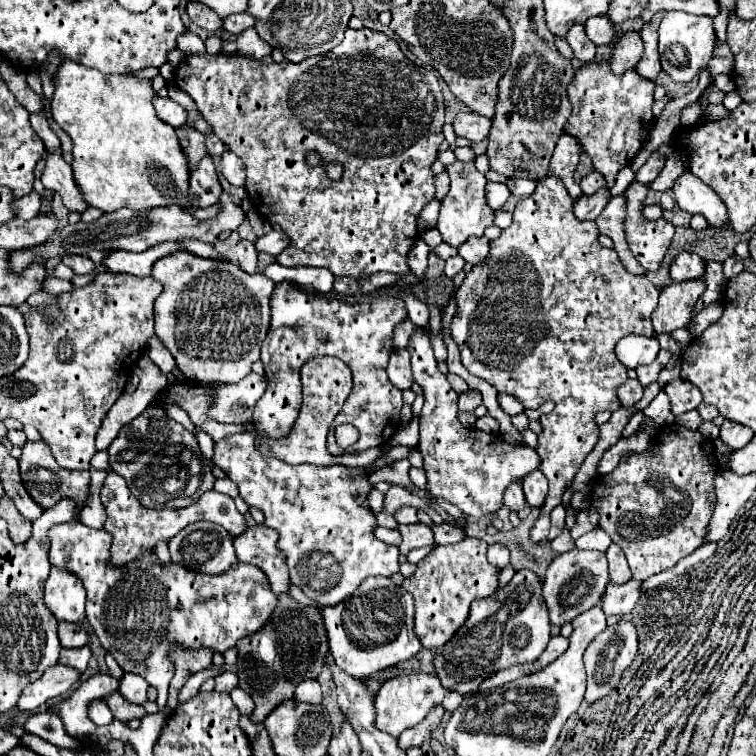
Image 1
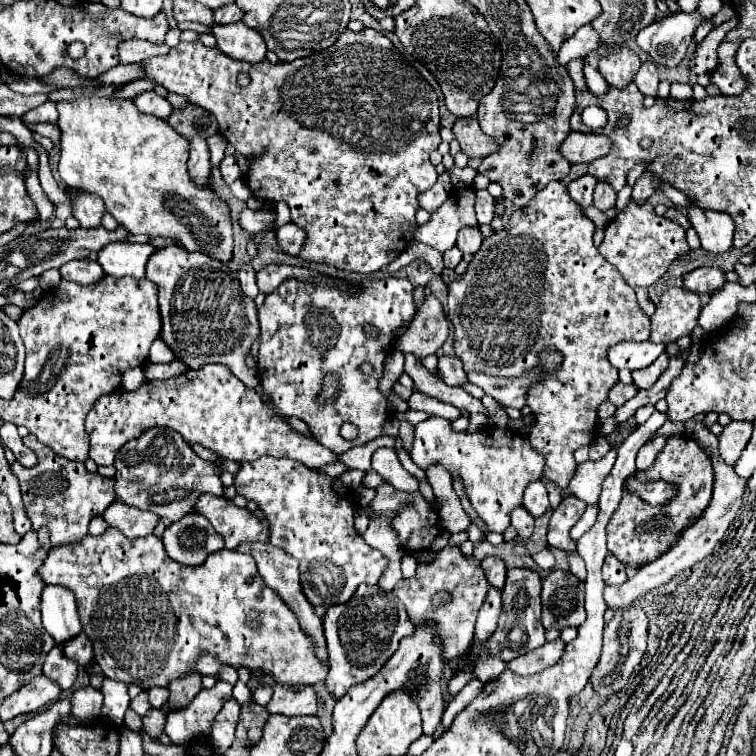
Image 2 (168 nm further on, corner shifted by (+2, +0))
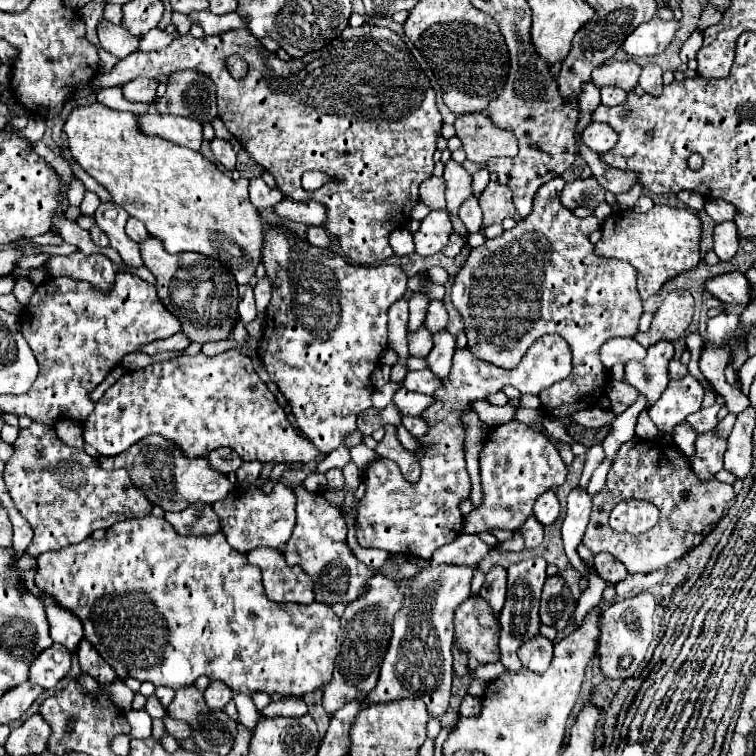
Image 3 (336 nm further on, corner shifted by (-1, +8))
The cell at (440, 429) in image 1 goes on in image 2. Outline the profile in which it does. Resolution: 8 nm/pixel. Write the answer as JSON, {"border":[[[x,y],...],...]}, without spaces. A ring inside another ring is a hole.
{"border":[[[430,416],[428,420],[414,426],[414,442],[410,458],[422,470],[430,464],[444,464],[450,474],[462,478],[466,494],[476,510],[478,518],[484,522],[488,532],[500,532],[510,526],[510,514],[516,506],[522,506],[524,490],[530,482],[542,480],[544,456],[532,450],[528,438],[520,436],[510,428],[486,426],[474,434],[454,432],[450,420],[440,416]]]}

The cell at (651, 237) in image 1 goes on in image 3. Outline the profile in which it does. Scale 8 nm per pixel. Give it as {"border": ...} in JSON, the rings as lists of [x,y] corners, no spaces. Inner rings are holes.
{"border":[[[653,206],[649,212],[633,212],[633,210],[617,210],[609,218],[605,218],[603,236],[595,244],[595,252],[607,258],[619,258],[635,266],[637,270],[637,288],[641,298],[649,298],[659,292],[665,280],[673,278],[673,274],[691,270],[701,260],[699,236],[701,236],[701,220],[689,208],[671,208],[671,206]]]}

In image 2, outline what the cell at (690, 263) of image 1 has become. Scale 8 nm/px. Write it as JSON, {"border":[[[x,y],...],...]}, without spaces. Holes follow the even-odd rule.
{"border":[[[696,268],[684,276],[684,286],[694,294],[712,294],[726,284],[720,268]]]}

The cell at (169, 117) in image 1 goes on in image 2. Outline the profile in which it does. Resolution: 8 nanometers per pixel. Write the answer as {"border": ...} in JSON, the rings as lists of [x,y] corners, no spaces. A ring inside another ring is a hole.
{"border":[[[146,90],[146,92],[142,92],[142,94],[136,94],[134,98],[134,104],[136,104],[136,108],[140,110],[140,112],[144,112],[144,114],[152,114],[152,116],[158,116],[158,118],[168,118],[170,114],[172,114],[172,106],[170,106],[170,102],[166,100],[166,98],[162,98],[162,96],[158,96],[154,90]]]}

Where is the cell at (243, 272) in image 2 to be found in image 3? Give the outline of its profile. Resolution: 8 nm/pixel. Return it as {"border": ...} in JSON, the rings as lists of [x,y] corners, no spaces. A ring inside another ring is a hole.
{"border":[[[241,284],[239,286],[239,314],[241,314],[243,324],[249,324],[257,316],[253,286],[251,284]]]}

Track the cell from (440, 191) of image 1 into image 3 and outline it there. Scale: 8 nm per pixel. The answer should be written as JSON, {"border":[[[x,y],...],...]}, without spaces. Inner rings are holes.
{"border":[[[431,176],[425,182],[421,182],[419,186],[419,198],[431,208],[431,210],[443,210],[445,208],[445,190],[447,184],[443,178]]]}

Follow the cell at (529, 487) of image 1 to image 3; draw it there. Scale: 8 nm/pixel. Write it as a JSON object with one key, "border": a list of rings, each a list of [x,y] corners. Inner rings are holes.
{"border":[[[553,490],[539,494],[539,498],[535,500],[535,506],[533,506],[533,514],[545,526],[555,522],[555,518],[559,516],[559,502],[557,502],[557,496]]]}

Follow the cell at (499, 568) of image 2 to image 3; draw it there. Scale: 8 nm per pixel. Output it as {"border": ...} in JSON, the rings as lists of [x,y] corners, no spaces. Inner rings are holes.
{"border":[[[493,566],[487,576],[485,582],[481,586],[481,596],[489,602],[493,612],[499,612],[503,608],[505,602],[505,586],[507,586],[507,570],[503,566]]]}

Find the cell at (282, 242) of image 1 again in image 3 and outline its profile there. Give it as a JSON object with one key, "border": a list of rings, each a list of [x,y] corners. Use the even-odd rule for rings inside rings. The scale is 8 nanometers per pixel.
{"border":[[[309,226],[305,240],[309,240],[313,246],[321,246],[321,248],[325,248],[329,244],[329,236],[321,226]]]}

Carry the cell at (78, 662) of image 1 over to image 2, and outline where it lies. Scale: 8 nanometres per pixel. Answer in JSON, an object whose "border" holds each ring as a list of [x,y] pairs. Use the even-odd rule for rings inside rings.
{"border":[[[54,646],[54,648],[48,652],[46,660],[44,660],[42,674],[44,674],[46,678],[52,678],[52,682],[56,682],[62,690],[68,690],[68,688],[74,684],[74,680],[76,680],[78,664],[72,662],[72,660],[64,654],[62,646]]]}

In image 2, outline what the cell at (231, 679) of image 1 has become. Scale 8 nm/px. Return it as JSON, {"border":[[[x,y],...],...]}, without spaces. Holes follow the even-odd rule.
{"border":[[[218,680],[214,688],[202,690],[188,708],[168,714],[164,732],[172,738],[174,744],[186,744],[192,738],[208,736],[210,726],[224,706],[232,698],[232,686],[224,680]]]}

